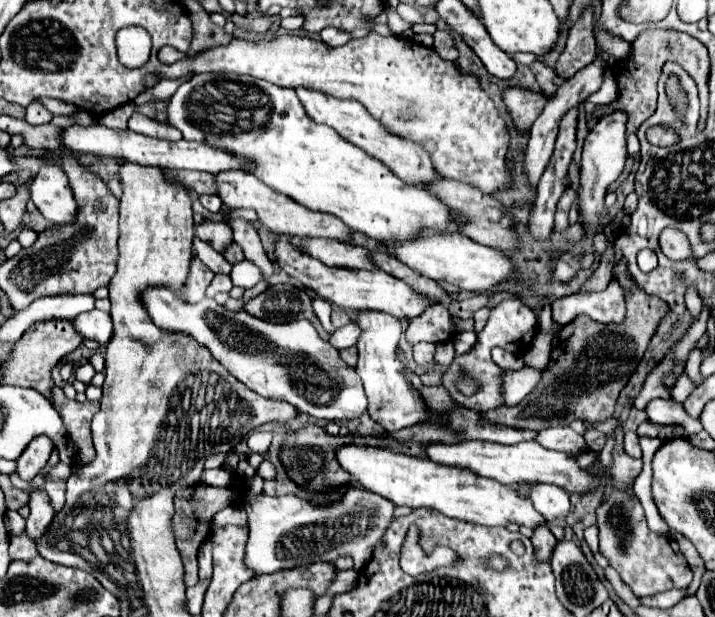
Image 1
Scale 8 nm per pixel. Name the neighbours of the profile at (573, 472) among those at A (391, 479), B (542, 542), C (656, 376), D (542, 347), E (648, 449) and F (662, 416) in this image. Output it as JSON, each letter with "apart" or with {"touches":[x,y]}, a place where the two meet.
{"A":{"touches":[470,471]},"B":"apart","C":"apart","D":"apart","E":"apart","F":"apart"}

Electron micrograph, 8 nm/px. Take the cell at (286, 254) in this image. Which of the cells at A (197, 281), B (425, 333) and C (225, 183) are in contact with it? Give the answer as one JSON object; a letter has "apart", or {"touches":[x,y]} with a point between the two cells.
{"A":"apart","B":{"touches":[420,312]},"C":{"touches":[285,234]}}

